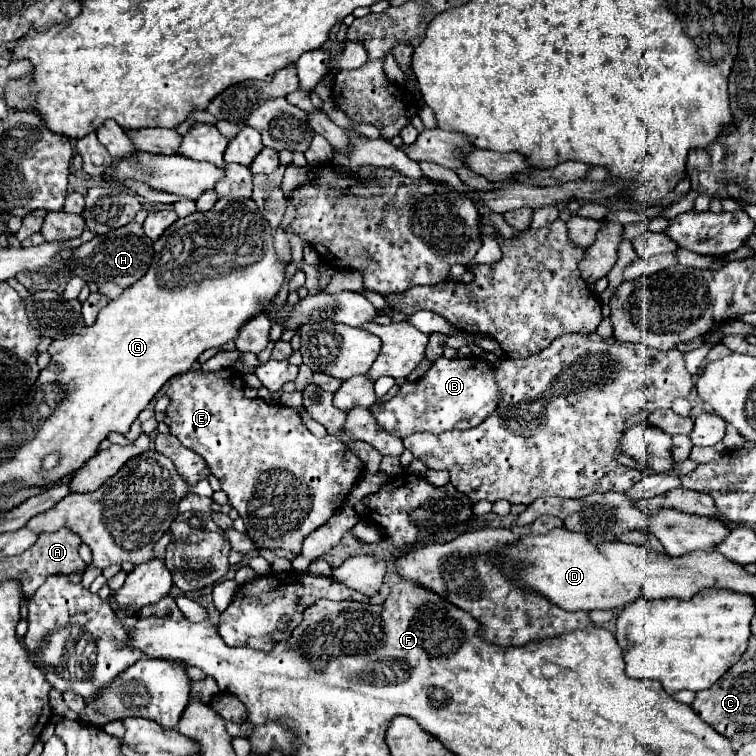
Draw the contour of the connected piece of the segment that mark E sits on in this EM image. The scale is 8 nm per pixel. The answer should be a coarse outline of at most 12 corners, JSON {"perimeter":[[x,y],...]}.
{"perimeter":[[190,370],[170,432],[258,550],[300,554],[364,464],[240,374]]}

